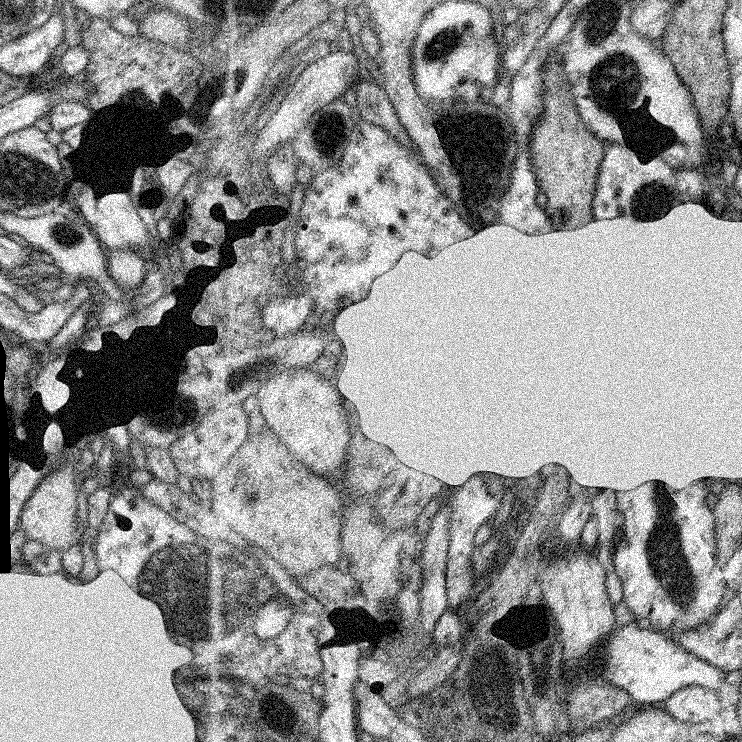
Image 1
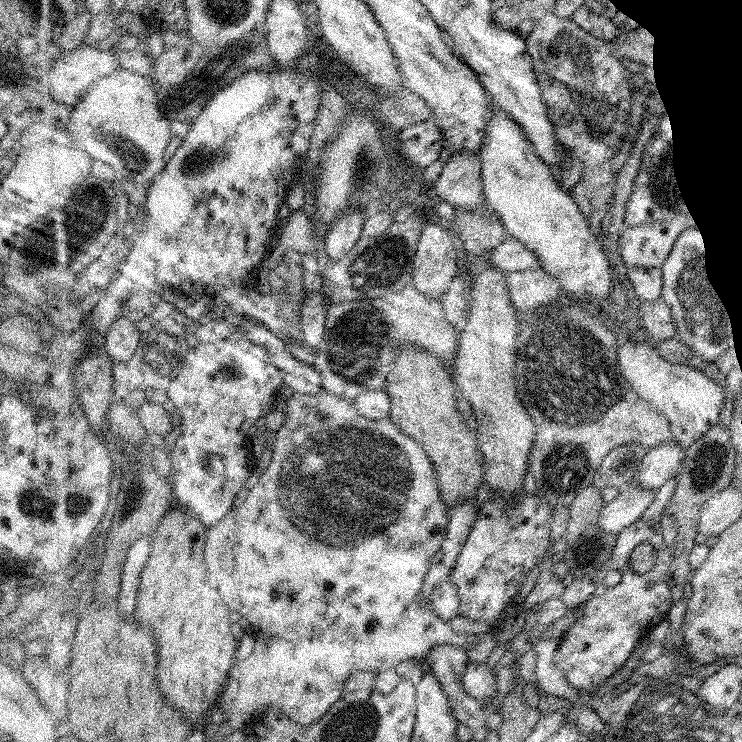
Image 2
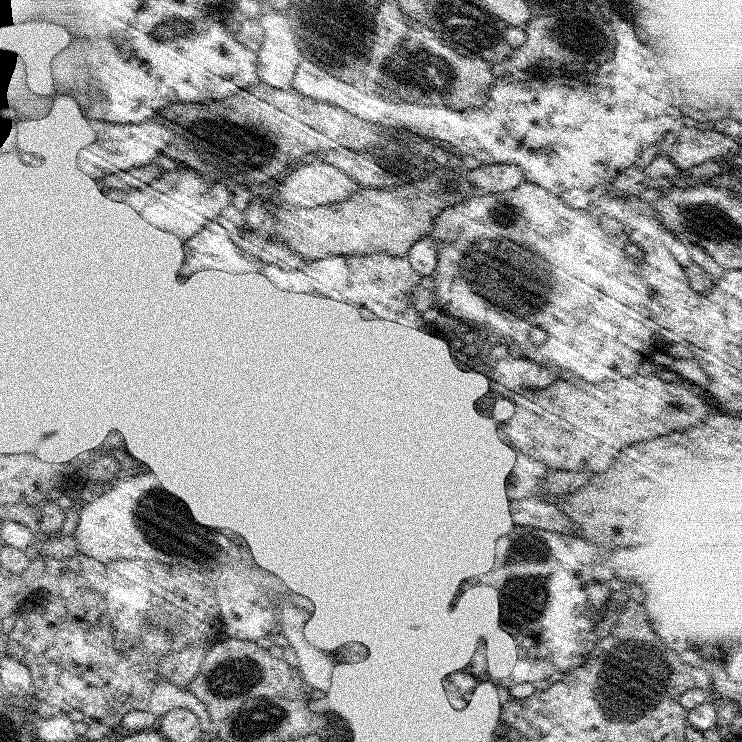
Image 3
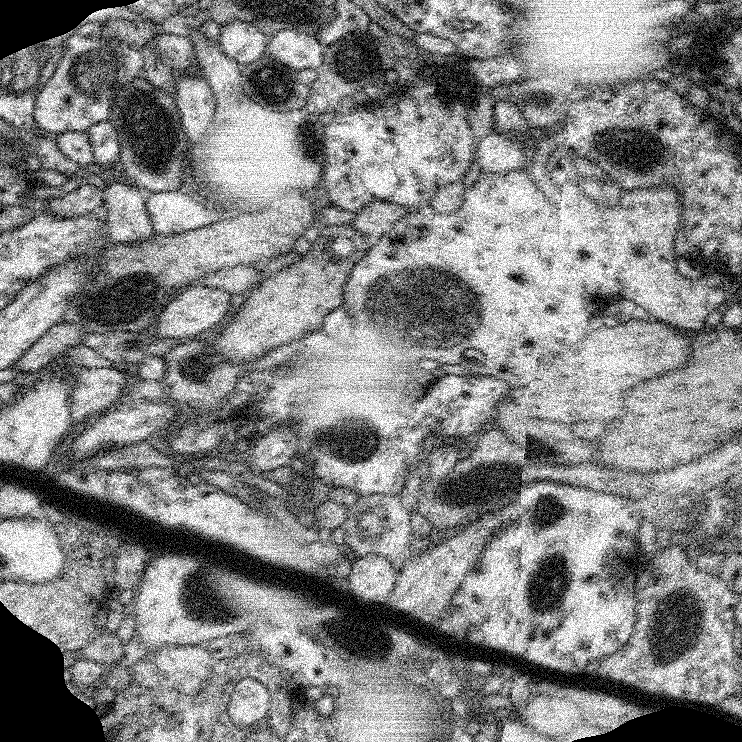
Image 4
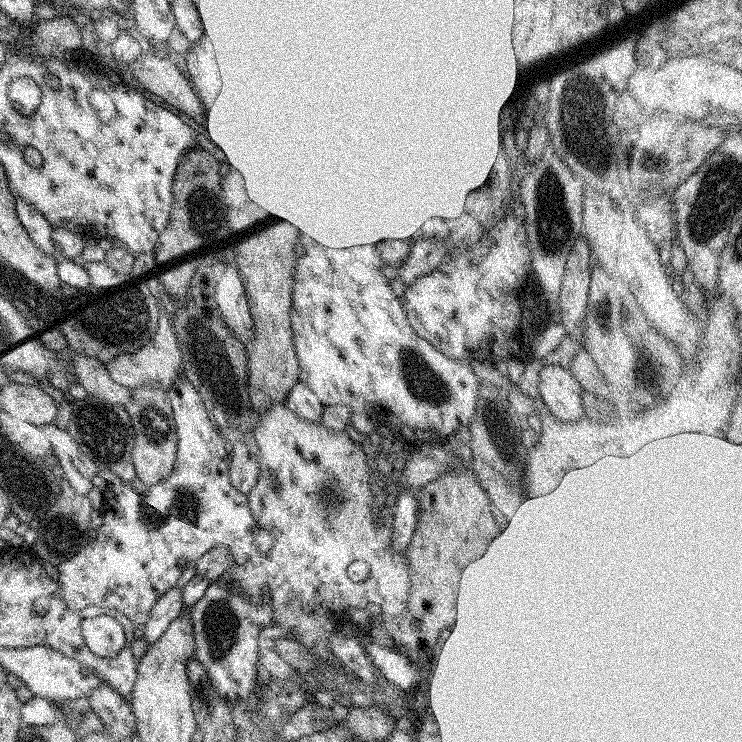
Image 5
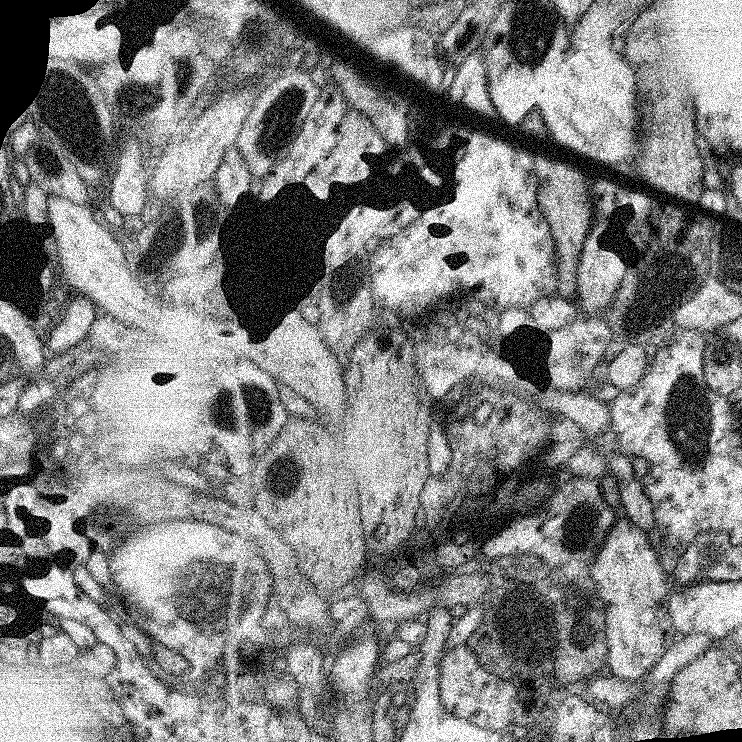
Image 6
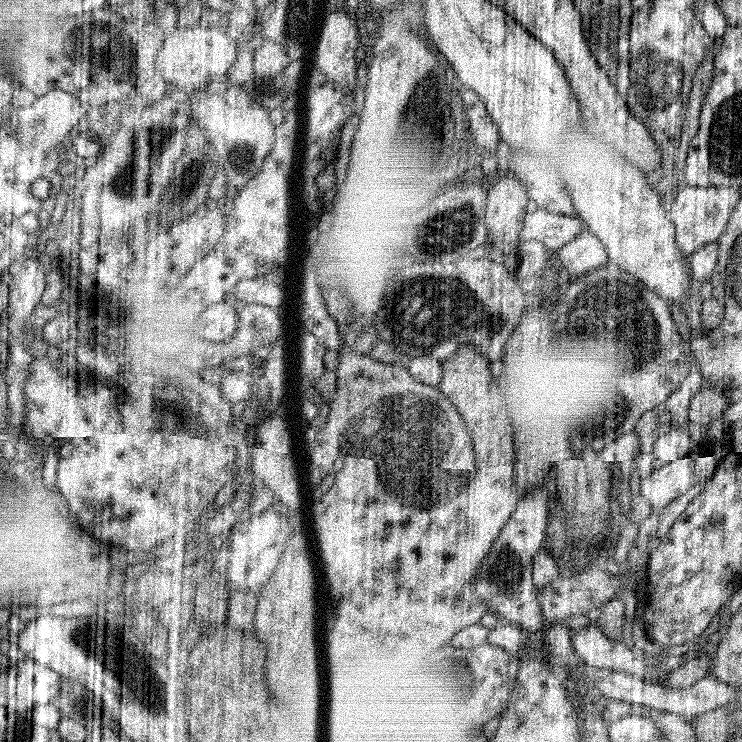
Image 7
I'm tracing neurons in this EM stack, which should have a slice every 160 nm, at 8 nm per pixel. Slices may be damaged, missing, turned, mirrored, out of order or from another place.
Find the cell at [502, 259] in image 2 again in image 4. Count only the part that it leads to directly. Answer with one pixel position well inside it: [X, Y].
[124, 208]

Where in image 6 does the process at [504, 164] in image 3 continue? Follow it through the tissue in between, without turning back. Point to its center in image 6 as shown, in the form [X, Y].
[628, 370]

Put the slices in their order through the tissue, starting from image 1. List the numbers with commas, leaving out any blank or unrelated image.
1, 6, 5, 3, 4, 2, 7

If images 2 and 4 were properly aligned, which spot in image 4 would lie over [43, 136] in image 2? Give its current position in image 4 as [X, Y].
[242, 650]

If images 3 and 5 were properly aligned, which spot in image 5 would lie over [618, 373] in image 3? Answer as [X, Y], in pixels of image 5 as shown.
[411, 604]

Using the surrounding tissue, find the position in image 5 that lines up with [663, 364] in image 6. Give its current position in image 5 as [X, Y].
[210, 452]

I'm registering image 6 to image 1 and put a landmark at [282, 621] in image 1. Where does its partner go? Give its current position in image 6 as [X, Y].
[298, 611]

